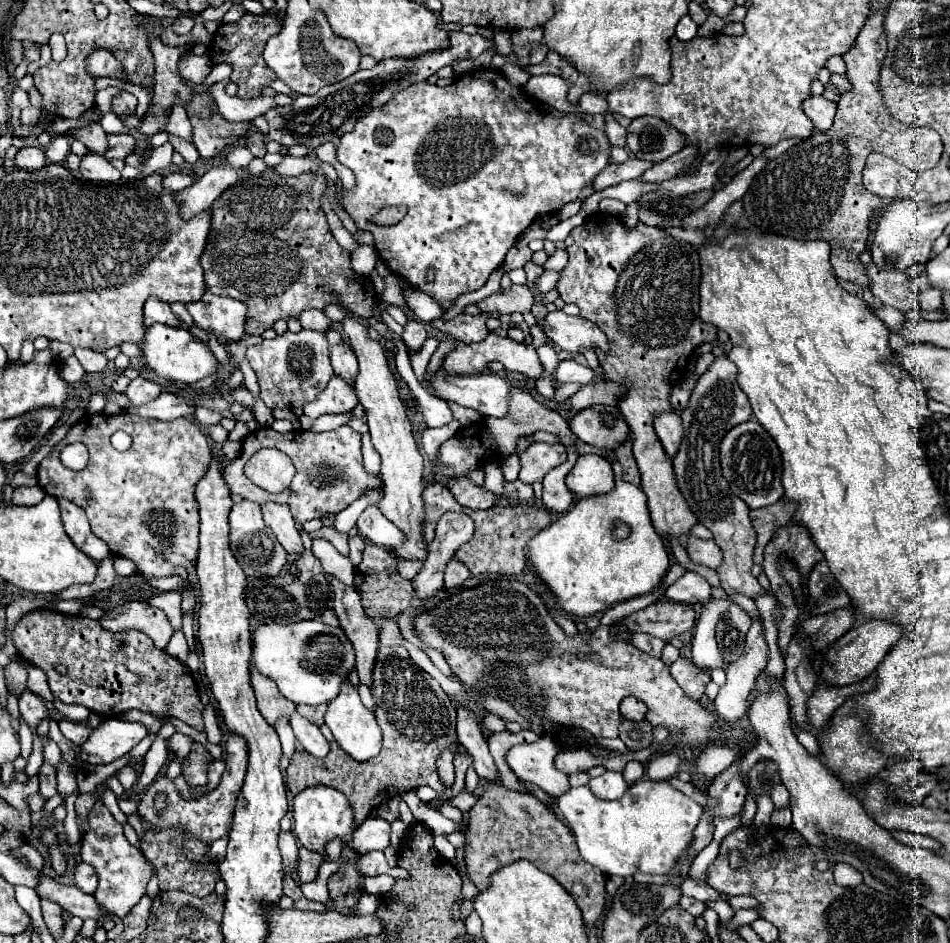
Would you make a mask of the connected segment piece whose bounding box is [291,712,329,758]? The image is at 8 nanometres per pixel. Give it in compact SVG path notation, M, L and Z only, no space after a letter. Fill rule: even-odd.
M293 714L291 716L291 726L293 726L293 732L299 740L299 744L313 756L321 758L321 756L327 756L329 754L329 742L325 740L325 736L321 734L319 726L311 724L309 720L305 720L301 714Z

